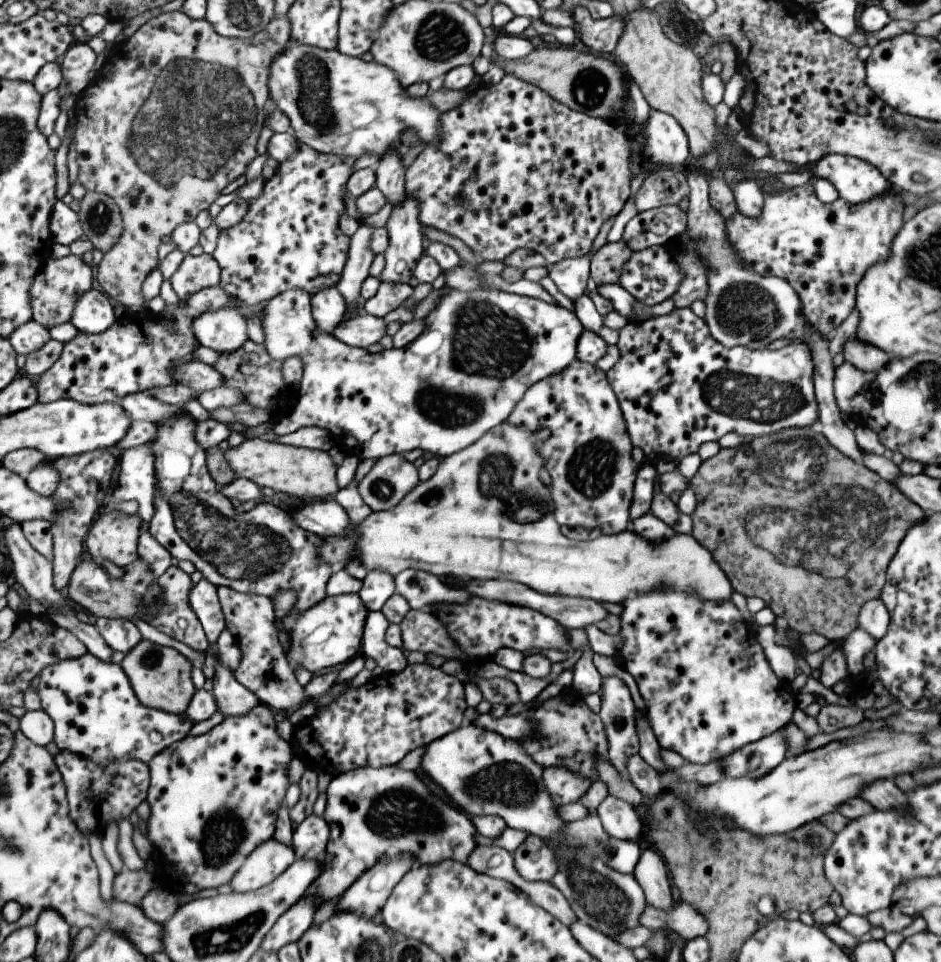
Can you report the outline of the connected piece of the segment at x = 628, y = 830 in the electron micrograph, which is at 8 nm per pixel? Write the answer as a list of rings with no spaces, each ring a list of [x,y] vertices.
[[[608,795],[599,802],[595,814],[609,838],[637,841],[640,837],[641,819],[627,802]]]

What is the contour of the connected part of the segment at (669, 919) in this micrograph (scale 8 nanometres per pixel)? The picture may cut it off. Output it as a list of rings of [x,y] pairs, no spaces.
[[[679,902],[669,911],[657,910],[653,906],[645,906],[639,925],[648,930],[666,930],[670,934],[687,942],[693,938],[703,938],[709,929],[705,918],[702,918],[689,904]]]

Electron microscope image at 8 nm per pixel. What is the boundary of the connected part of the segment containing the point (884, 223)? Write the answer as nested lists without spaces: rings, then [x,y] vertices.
[[[809,182],[795,188],[775,188],[763,198],[759,218],[747,218],[735,210],[729,220],[723,220],[723,234],[743,266],[749,264],[759,276],[771,275],[785,280],[799,296],[799,314],[805,318],[807,326],[823,338],[830,338],[855,307],[854,297],[859,280],[871,266],[889,258],[891,242],[904,224],[903,202],[897,198],[899,192],[892,189],[893,192],[889,190],[879,198],[851,206],[841,198],[823,204],[813,193],[813,186]]]

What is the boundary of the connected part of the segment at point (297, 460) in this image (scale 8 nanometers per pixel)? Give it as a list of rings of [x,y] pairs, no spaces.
[[[247,438],[239,446],[223,451],[223,458],[234,478],[245,478],[260,488],[270,488],[274,493],[281,492],[293,499],[299,498],[303,504],[324,500],[338,492],[334,475],[336,467],[329,454],[321,450],[295,448],[259,438]]]

